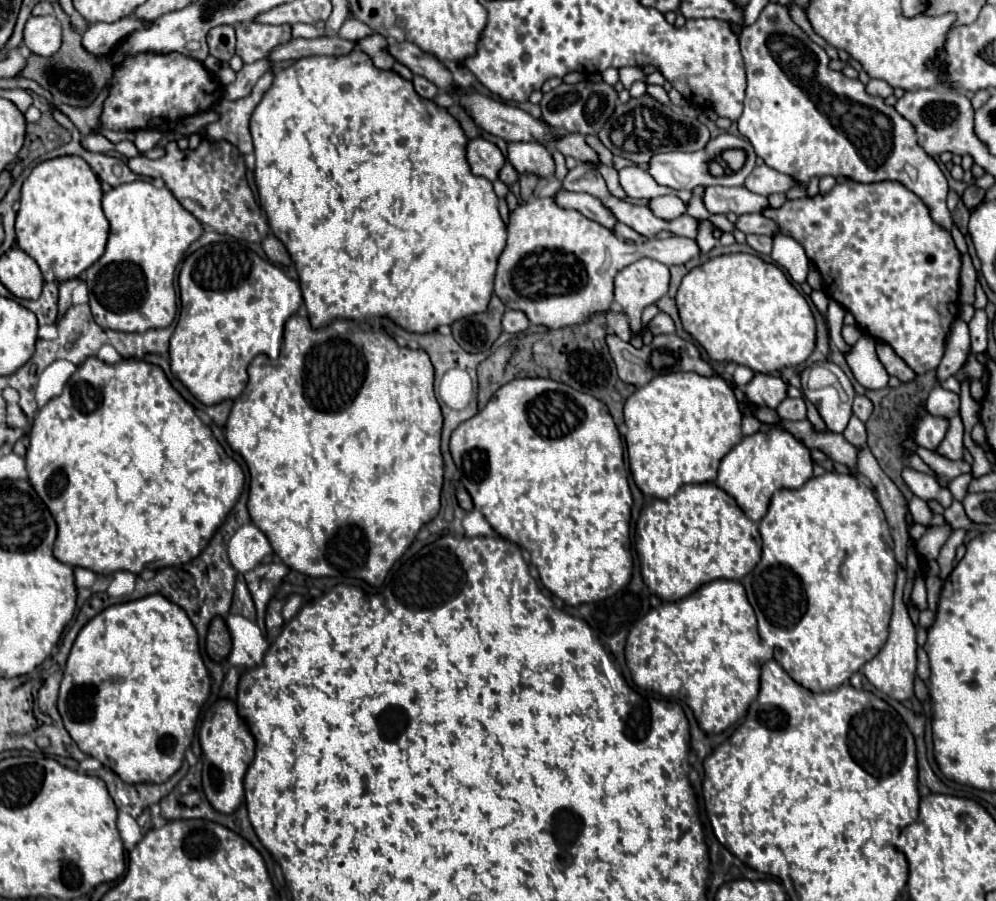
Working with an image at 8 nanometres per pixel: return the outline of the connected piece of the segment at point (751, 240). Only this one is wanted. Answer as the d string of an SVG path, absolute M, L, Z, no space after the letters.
M747 234L747 244L759 252L759 254L771 254L771 238L769 236L757 236L757 234Z

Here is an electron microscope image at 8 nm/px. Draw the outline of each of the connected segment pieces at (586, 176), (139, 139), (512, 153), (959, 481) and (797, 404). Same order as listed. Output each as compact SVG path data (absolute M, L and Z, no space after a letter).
M579 162L573 170L567 172L567 176L563 178L559 188L569 190L569 192L587 192L591 196L599 196L601 200L609 196L603 176L595 168L583 164L583 162Z
M149 128L149 130L139 130L139 132L135 134L133 144L135 144L135 148L143 154L143 152L151 150L151 148L155 146L155 142L157 142L161 136L163 136L163 132L161 132L161 130L155 130L155 128Z
M509 142L507 148L509 164L519 172L533 172L539 178L555 172L555 162L549 150L539 142Z
M972 472L962 474L957 478L953 479L948 488L950 489L954 500L962 501L967 494L967 488L972 480Z
M787 398L777 408L779 416L785 420L805 420L807 418L807 406L803 398Z

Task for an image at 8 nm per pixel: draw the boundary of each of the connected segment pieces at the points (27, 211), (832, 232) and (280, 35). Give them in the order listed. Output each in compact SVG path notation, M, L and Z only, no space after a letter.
M61 156L37 164L21 188L21 208L17 212L15 232L17 244L25 250L41 268L41 272L53 272L55 280L73 280L79 278L99 256L105 252L109 224L101 210L101 184L99 178L91 172L89 164L79 156Z
M847 180L835 184L825 196L787 200L779 210L763 210L763 216L779 220L787 228L783 234L799 240L823 276L823 292L845 306L857 318L859 328L865 328L875 340L891 344L915 374L925 374L939 366L945 352L945 332L959 314L961 256L951 234L931 220L919 196L911 196L899 184L855 184Z
M245 22L235 26L237 32L237 54L245 64L267 58L273 48L287 44L291 40L291 26L271 26L259 22Z

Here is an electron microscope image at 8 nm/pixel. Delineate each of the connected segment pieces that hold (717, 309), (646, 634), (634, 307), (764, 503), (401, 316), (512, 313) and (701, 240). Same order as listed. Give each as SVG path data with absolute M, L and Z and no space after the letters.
M723 254L693 268L679 286L677 308L683 328L707 350L711 360L743 364L755 372L771 374L803 364L815 350L815 318L807 300L787 280L785 272L755 254Z
M713 580L697 588L687 598L663 602L659 608L653 608L647 616L643 616L643 620L639 620L639 624L635 624L629 632L625 656L633 682L639 688L683 700L693 710L699 728L707 734L717 734L743 720L749 704L759 694L761 666L773 658L773 648L767 646L757 632L755 612L747 602L741 582Z
M641 258L617 274L617 278L615 278L615 302L623 308L623 312L627 315L634 335L630 343L635 348L639 349L643 346L643 337L640 333L643 308L657 302L657 298L663 298L667 294L667 290L669 290L669 268L665 264L659 264L657 260L651 260L651 258Z
M773 430L769 434L757 432L753 436L745 436L735 448L731 448L729 454L723 456L721 460L715 484L723 488L729 496L733 496L739 508L743 508L743 512L755 524L759 524L759 520L767 512L769 500L775 490L801 488L811 476L813 476L813 460L809 450L789 432Z
M355 50L351 56L329 58L329 56L307 56L283 68L275 74L271 88L265 92L263 100L251 116L251 134L255 144L255 182L259 190L259 202L267 214L267 222L273 234L285 244L291 262L299 274L299 284L303 290L305 308L309 312L311 326L323 328L333 318L343 320L363 320L387 316L397 326L407 332L427 334L439 326L451 326L453 322L485 312L493 296L493 278L497 270L497 260L507 242L505 222L497 210L497 196L489 180L481 176L471 176L467 160L463 160L463 144L467 136L463 134L459 122L431 100L421 98L409 80L403 80L391 70L379 70L373 66L371 58Z
M507 310L503 314L503 330L509 334L519 334L523 330L529 328L529 320L527 316L523 316L523 312L517 310Z
M703 220L701 226L699 226L699 236L697 236L697 244L699 244L701 254L707 254L707 252L715 246L715 242L717 242L717 240L711 236L711 232L713 232L713 224L707 222L707 220Z

